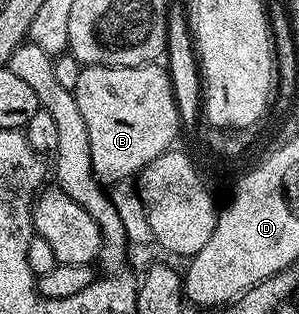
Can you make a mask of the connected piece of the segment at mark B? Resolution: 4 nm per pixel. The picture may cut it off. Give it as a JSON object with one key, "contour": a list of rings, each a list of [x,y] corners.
{"contour":[[[159,64],[82,67],[74,90],[89,131],[93,172],[104,184],[138,175],[157,156],[176,145],[181,119],[168,71]]]}

